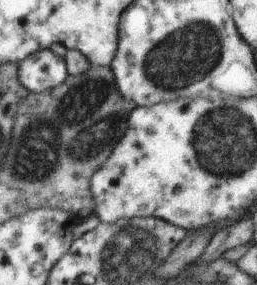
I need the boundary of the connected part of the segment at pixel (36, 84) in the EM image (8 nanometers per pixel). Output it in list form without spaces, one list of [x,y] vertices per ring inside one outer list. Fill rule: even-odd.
[[[45,49],[20,63],[20,79],[30,93],[44,93],[60,87],[69,78],[66,57]]]

